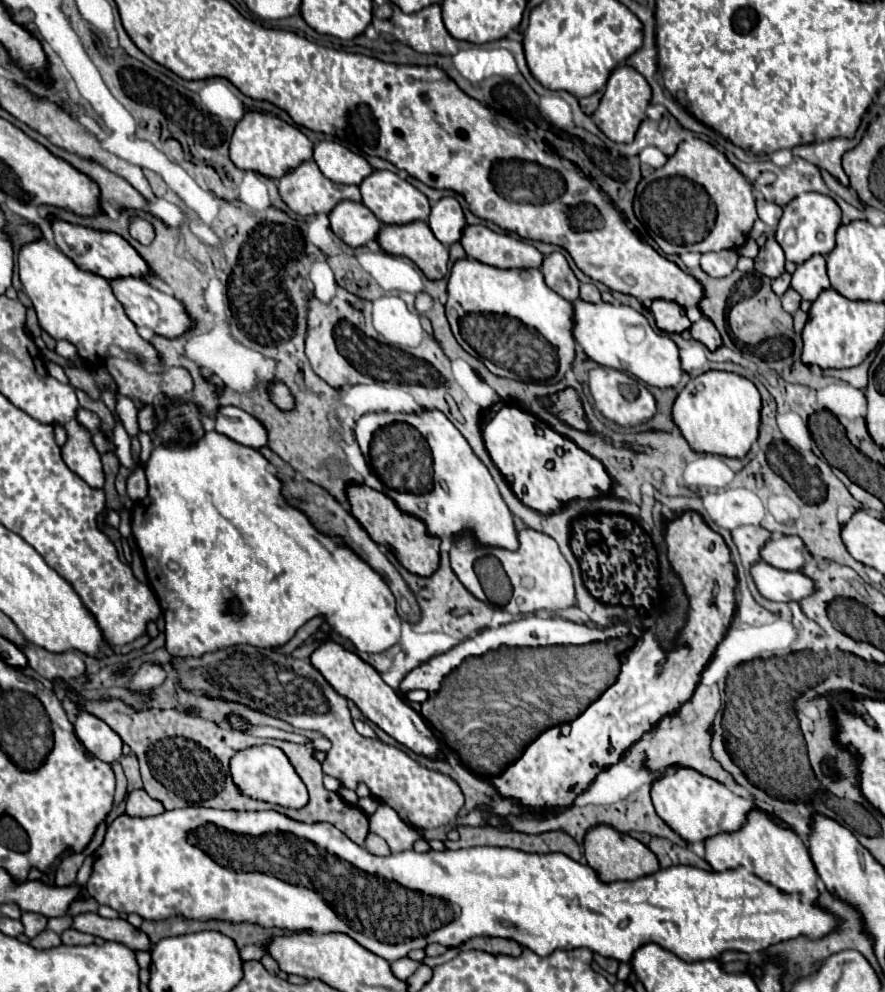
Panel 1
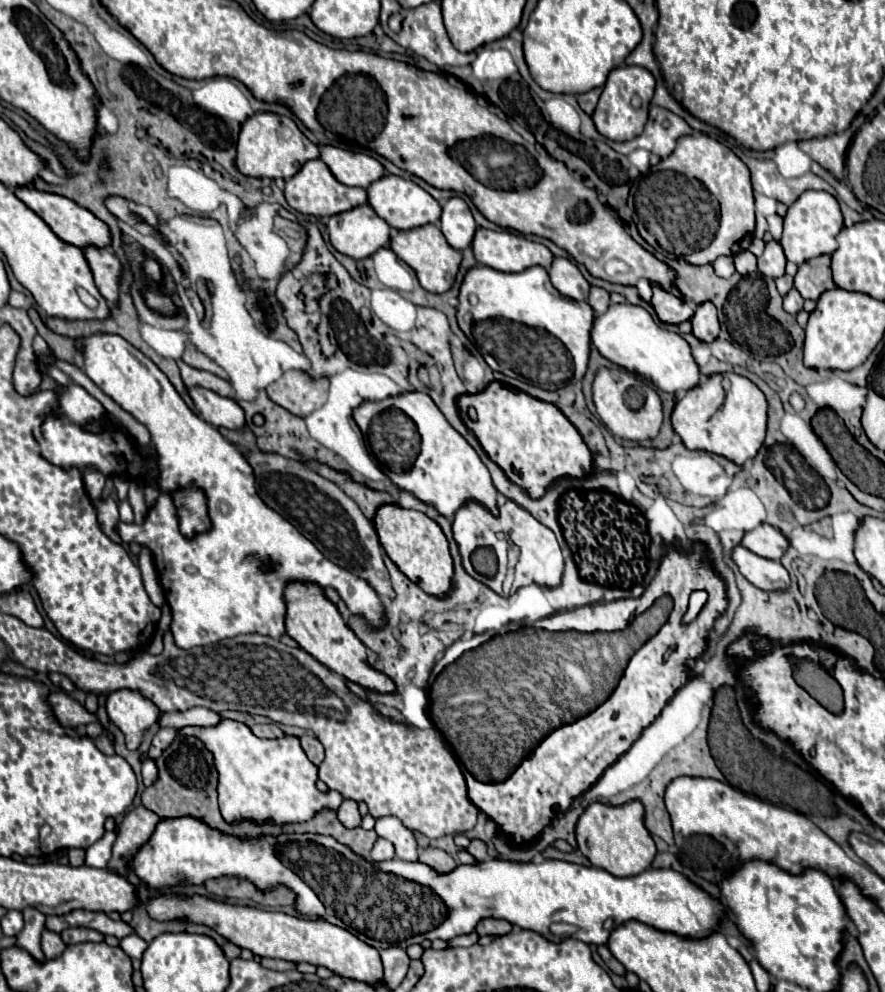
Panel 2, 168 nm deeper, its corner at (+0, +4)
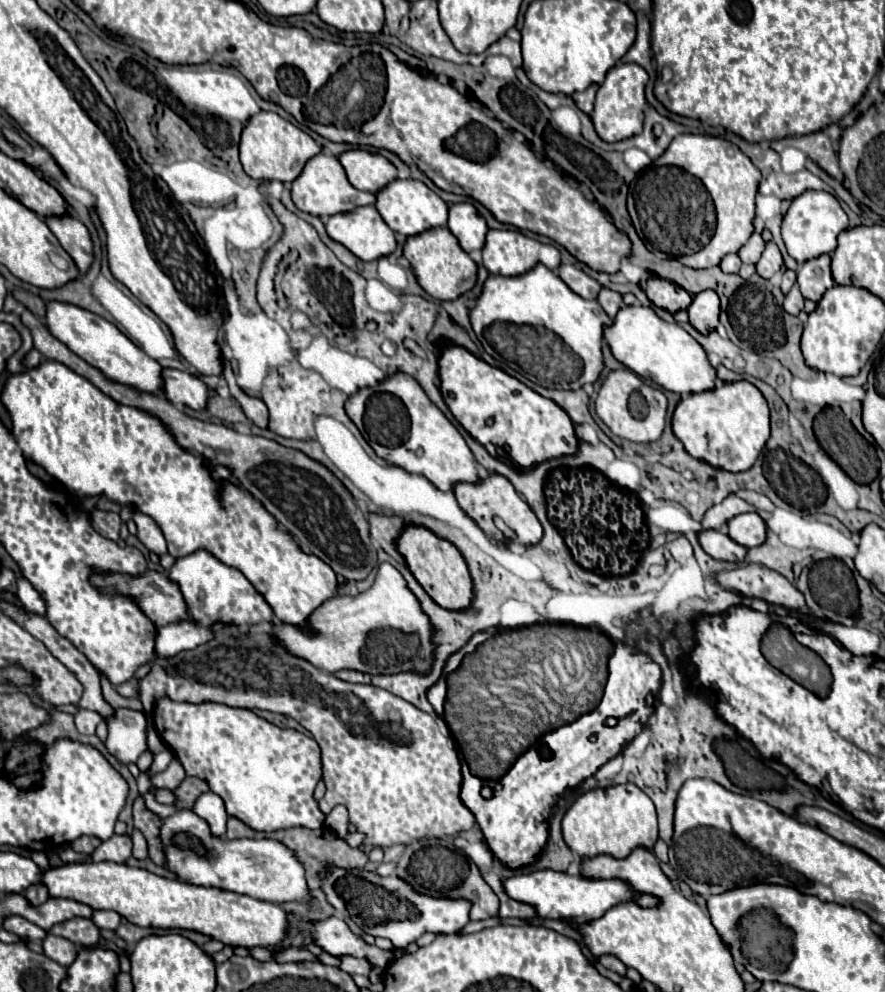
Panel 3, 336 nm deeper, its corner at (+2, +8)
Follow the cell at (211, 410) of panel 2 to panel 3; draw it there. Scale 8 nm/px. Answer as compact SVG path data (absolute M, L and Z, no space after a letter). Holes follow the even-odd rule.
M164 369L162 377L164 377L166 397L174 405L184 403L196 411L202 411L208 407L210 391L198 377L188 375L186 371L176 371L176 369Z

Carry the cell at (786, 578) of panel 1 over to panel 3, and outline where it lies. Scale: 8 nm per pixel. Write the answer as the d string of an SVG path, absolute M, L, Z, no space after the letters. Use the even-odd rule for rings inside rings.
M704 529L704 531L698 533L698 537L700 537L702 549L704 549L710 557L714 557L714 559L718 559L718 561L742 563L744 557L746 557L746 553L748 553L746 547L738 545L736 541L732 541L732 539L730 539L726 533L722 533L722 531Z

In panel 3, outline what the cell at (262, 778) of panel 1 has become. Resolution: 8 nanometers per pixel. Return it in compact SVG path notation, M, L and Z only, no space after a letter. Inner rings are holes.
M160 699L156 703L156 709L154 709L154 725L156 725L156 731L160 733L162 741L168 745L168 749L180 759L182 767L186 769L188 775L194 775L194 777L202 777L208 781L210 785L210 791L220 795L224 799L224 805L226 805L226 813L230 817L236 817L240 819L242 823L246 823L248 827L256 829L256 831L278 831L278 829L288 829L288 827L308 827L308 829L318 829L324 825L324 813L320 811L318 807L318 801L314 799L314 787L316 783L320 781L322 777L322 761L320 761L320 747L318 743L312 739L312 737L306 737L304 733L298 733L294 729L280 729L260 717L256 717L252 711L248 709L236 709L236 707L226 707L226 705L218 705L218 703L202 703L202 705L192 705L192 703L176 703L172 699Z

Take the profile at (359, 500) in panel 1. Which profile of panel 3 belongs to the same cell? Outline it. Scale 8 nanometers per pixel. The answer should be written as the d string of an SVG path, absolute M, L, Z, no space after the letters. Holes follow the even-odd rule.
M404 525L396 539L396 549L404 557L410 573L422 585L422 589L444 609L462 609L470 605L472 583L466 561L462 559L460 551L448 541L432 533L424 525Z

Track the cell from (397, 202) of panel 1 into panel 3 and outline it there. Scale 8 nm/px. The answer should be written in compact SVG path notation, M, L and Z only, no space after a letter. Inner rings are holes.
M416 179L390 181L386 187L382 187L376 193L374 207L378 209L378 213L382 215L382 219L386 221L386 225L392 231L402 233L406 237L418 235L430 227L444 227L446 219L448 219L448 205L434 191L430 191L422 181L416 181Z

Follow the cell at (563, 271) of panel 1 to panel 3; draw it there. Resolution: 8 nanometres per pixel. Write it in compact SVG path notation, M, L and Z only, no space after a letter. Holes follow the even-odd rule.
M570 263L560 265L558 275L576 295L580 295L584 299L596 299L596 295L600 291L600 285L592 277L588 277L584 271L580 271L578 267L574 267Z

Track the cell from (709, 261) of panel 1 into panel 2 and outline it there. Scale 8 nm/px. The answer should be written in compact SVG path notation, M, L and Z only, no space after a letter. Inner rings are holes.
M720 257L720 259L716 259L716 261L712 263L712 267L714 267L716 275L720 275L720 277L730 277L730 275L736 271L732 257Z

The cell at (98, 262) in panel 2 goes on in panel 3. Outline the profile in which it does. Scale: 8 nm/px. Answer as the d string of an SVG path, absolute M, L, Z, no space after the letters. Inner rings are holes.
M74 215L46 217L46 223L48 223L50 231L58 237L60 245L74 259L78 269L82 273L88 273L88 269L94 261L94 243L92 243L92 237L90 237L86 225L82 221L78 221Z

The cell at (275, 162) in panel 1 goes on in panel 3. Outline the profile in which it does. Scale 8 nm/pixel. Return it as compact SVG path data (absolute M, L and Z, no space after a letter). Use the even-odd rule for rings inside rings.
M260 111L254 117L250 117L240 139L240 163L246 175L258 181L264 181L264 179L294 181L300 175L304 163L318 153L320 153L320 147L308 133L294 127L278 113L268 113L268 111Z

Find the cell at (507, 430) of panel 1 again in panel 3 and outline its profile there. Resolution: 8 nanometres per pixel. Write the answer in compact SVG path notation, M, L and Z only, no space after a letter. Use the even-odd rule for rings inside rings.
M444 345L440 359L440 391L458 423L486 447L486 451L522 469L532 469L550 459L578 453L578 437L574 423L550 399L538 395L508 373L490 367L464 347Z

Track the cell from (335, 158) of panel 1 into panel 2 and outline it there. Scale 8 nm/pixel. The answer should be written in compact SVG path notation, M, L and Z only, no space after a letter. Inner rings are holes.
M322 147L320 159L330 167L332 175L350 187L366 189L370 183L380 179L386 169L380 161L364 153L352 153L340 147Z

